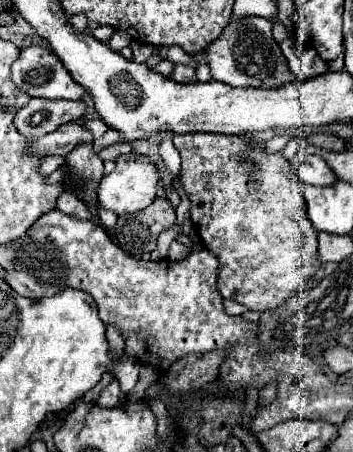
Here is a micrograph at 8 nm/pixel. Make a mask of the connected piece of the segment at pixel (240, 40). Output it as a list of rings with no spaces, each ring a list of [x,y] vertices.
[[[243,17],[223,29],[221,37],[205,49],[207,63],[211,67],[211,79],[227,83],[231,87],[255,87],[255,89],[277,89],[281,85],[299,81],[289,69],[289,61],[281,53],[277,41],[271,35],[273,23],[261,17]]]

